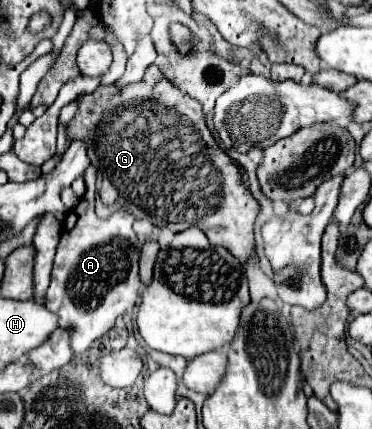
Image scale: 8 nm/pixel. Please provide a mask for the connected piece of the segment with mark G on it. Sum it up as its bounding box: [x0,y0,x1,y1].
[66,65,258,261]

